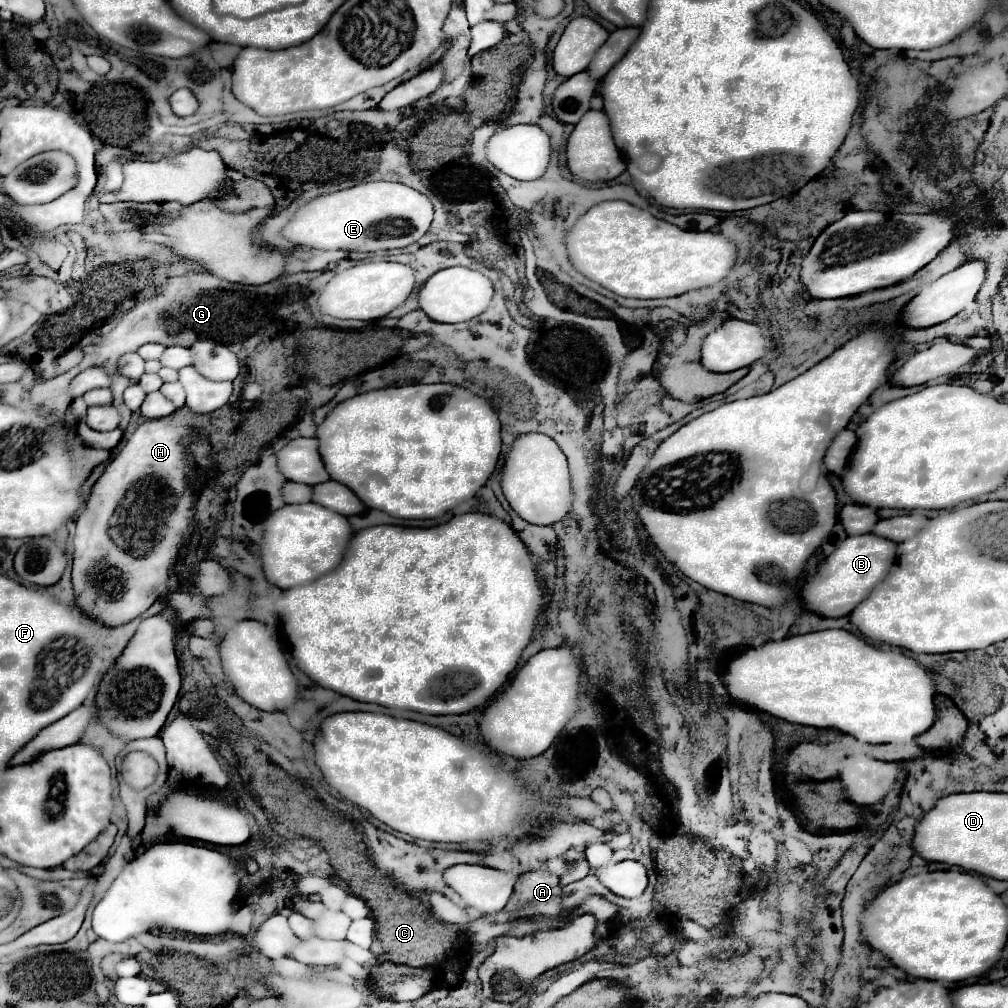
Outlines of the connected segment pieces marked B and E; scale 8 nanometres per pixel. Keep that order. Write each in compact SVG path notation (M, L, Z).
M876 534L848 536L814 574L808 574L802 588L806 608L818 612L820 616L848 616L880 582L886 580L896 562L896 548L896 542Z
M366 182L310 200L284 226L282 236L296 246L318 250L374 252L418 242L432 222L432 202L418 190L398 182Z

